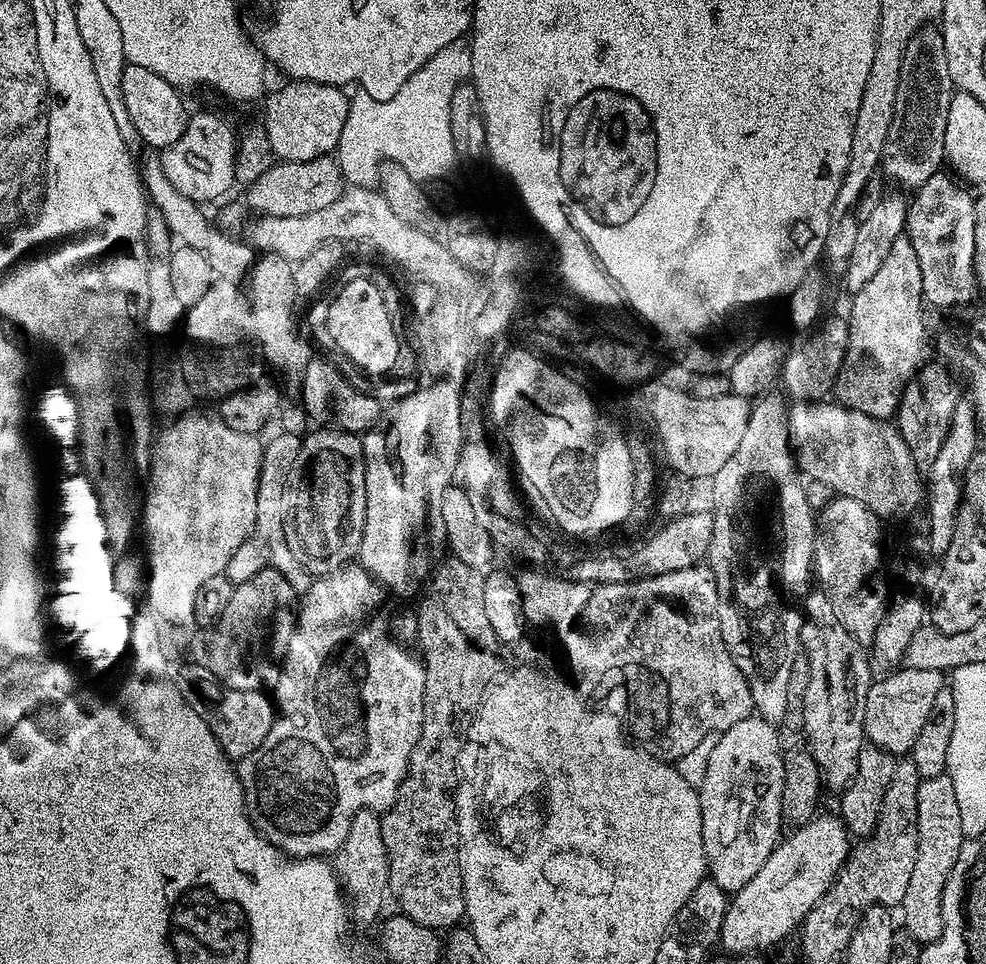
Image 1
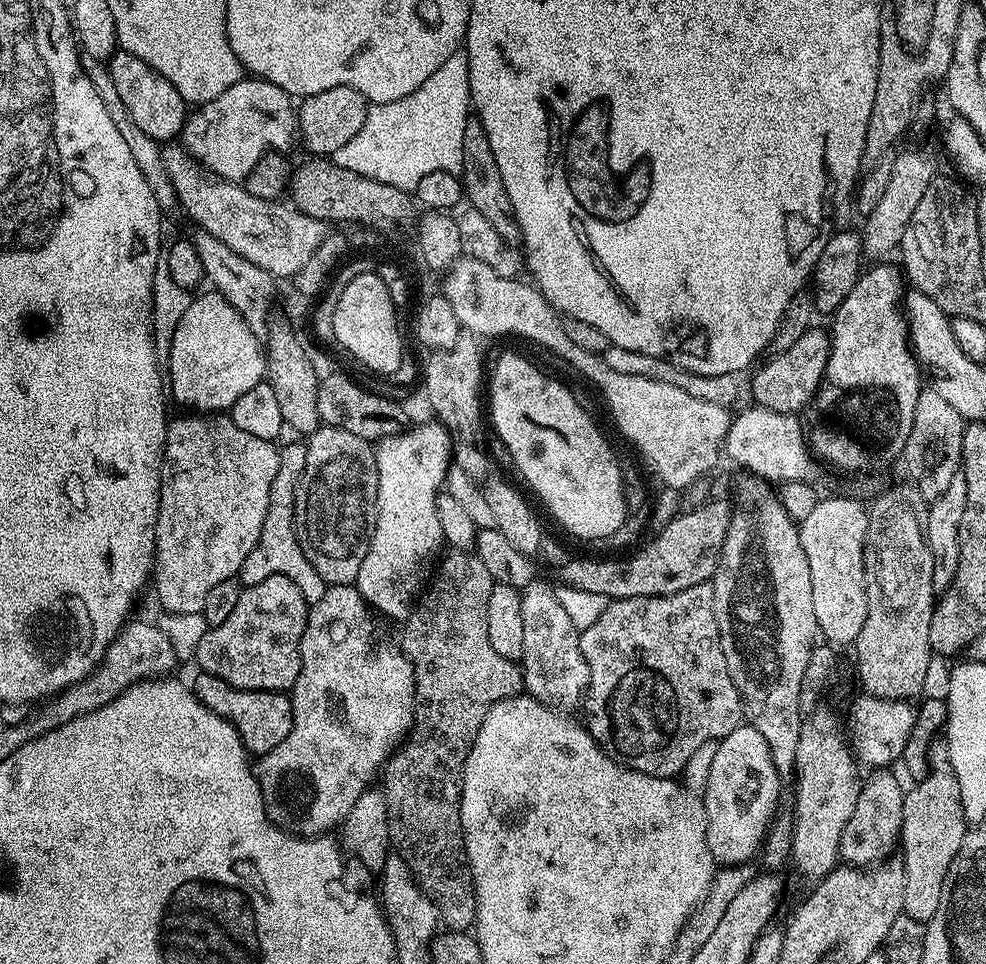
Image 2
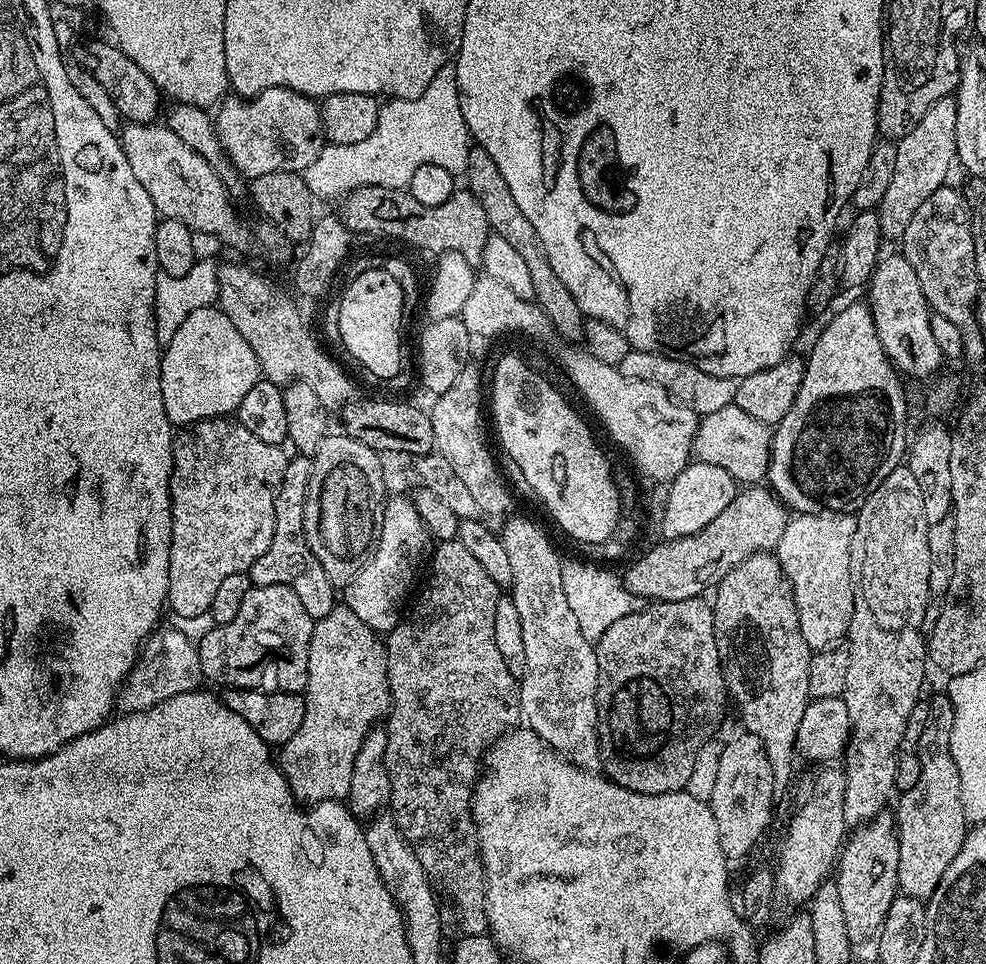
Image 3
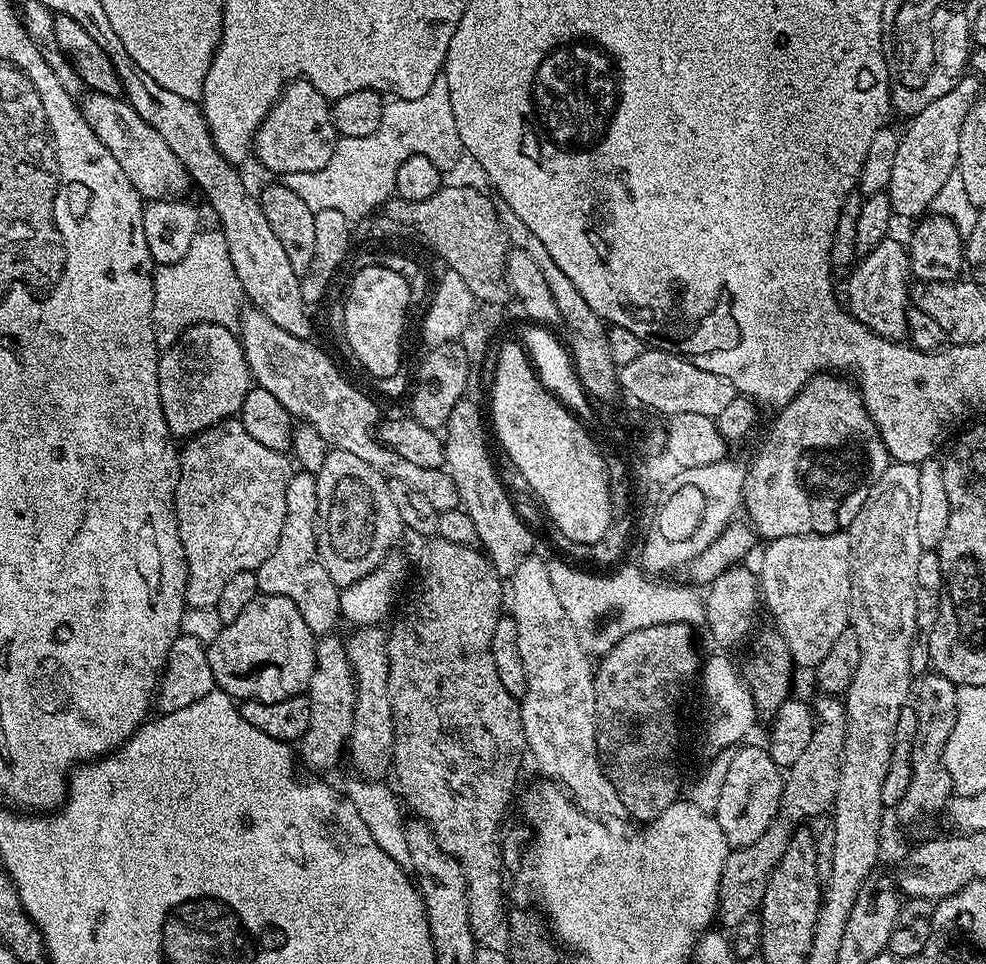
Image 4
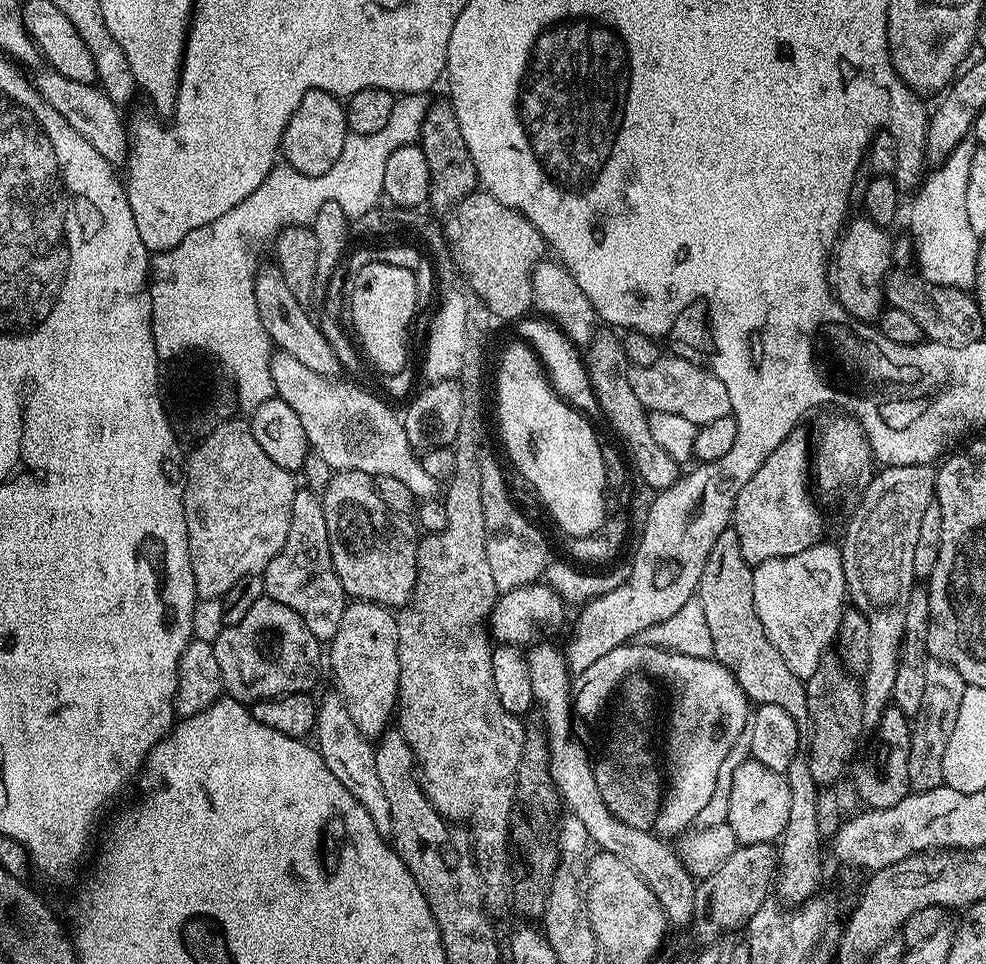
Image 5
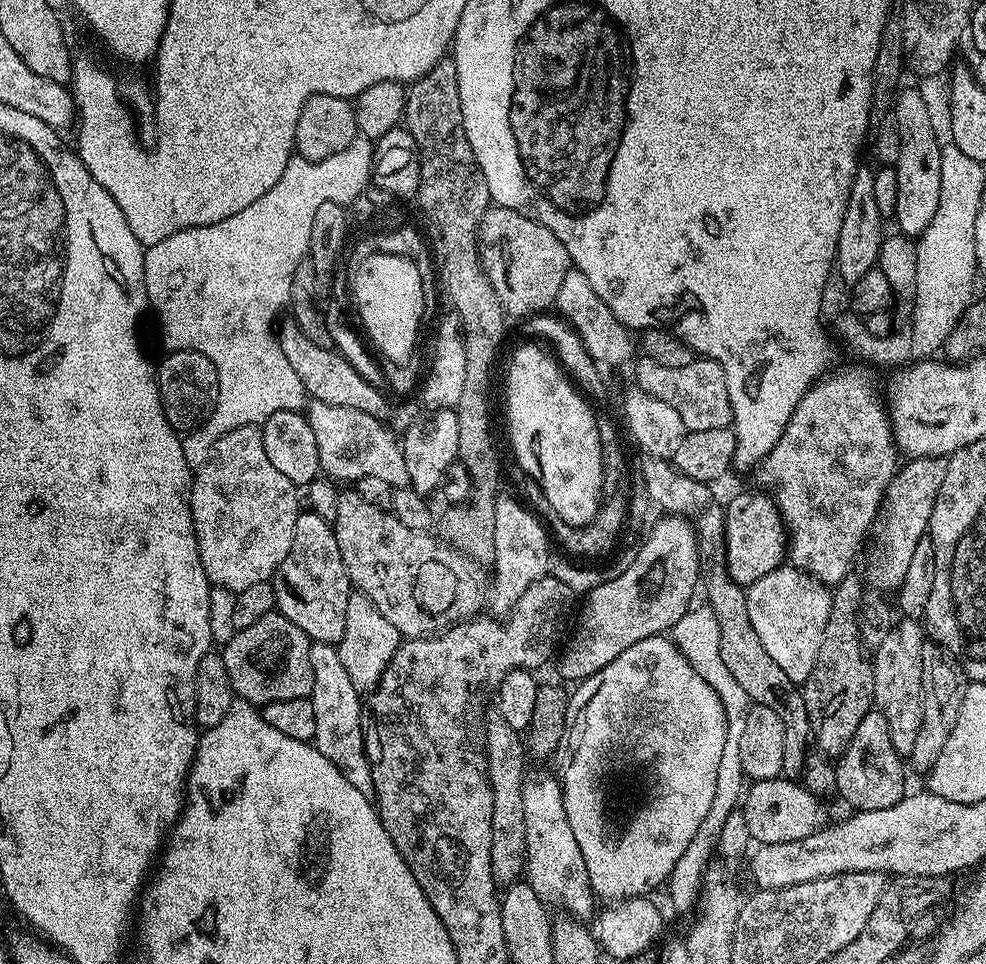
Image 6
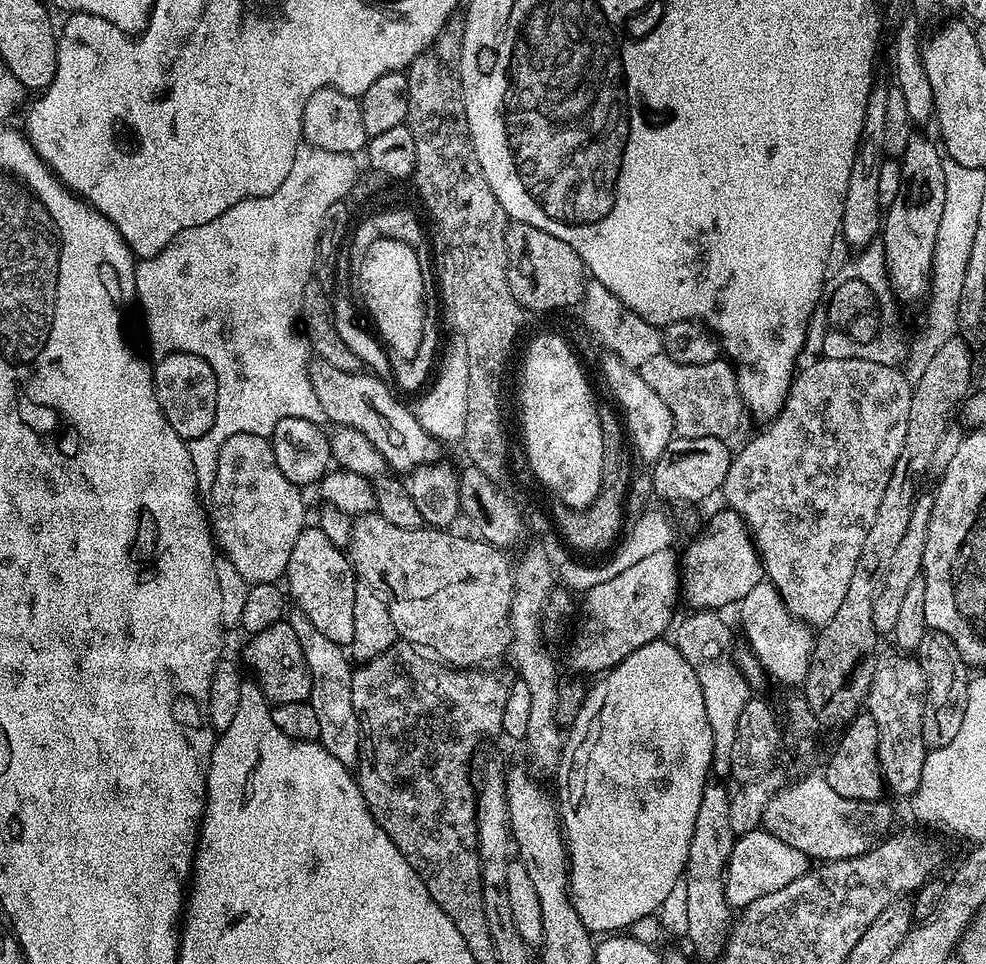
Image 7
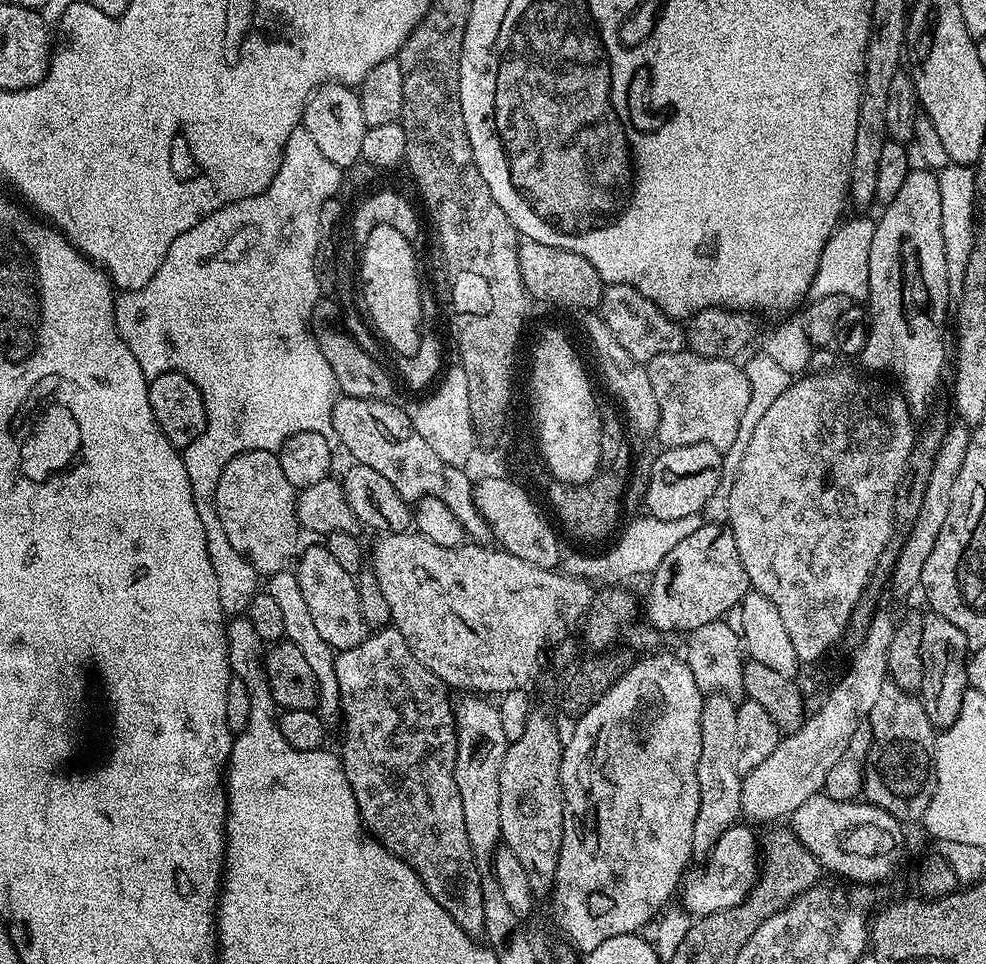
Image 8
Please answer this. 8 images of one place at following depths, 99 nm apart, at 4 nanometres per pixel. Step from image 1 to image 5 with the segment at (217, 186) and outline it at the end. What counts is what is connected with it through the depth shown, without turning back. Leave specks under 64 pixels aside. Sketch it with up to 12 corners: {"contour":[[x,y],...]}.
{"contour":[[312,88],[280,139],[307,176],[338,162],[350,133],[345,105]]}

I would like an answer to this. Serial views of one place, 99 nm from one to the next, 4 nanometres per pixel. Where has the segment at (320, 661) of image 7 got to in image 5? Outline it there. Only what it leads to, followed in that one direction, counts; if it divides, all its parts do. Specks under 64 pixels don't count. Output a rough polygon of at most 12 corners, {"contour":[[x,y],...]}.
{"contour":[[339,692],[319,697],[315,747],[326,770],[391,833],[376,749]]}

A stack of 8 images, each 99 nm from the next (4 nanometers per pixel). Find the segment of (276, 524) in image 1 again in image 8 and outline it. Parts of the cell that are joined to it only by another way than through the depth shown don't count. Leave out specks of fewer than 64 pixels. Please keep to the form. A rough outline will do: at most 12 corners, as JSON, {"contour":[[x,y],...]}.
{"contour":[[323,543],[299,553],[298,586],[336,652],[369,635],[356,576]]}

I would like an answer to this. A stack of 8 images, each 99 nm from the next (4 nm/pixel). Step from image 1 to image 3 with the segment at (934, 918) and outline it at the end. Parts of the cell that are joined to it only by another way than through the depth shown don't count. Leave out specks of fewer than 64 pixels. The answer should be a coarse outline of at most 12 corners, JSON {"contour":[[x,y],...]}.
{"contour":[[928,704],[918,782],[895,801],[899,891],[927,902],[970,822],[950,746],[954,706]]}

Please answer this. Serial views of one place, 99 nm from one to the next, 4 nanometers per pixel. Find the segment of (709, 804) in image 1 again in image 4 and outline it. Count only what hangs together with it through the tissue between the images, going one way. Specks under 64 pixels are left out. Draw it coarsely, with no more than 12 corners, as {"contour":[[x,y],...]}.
{"contour":[[737,747],[714,813],[729,849],[778,814],[782,768],[767,747]]}

